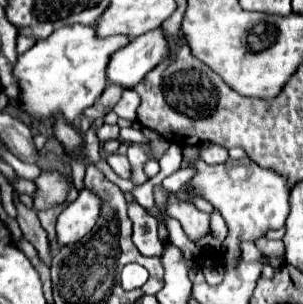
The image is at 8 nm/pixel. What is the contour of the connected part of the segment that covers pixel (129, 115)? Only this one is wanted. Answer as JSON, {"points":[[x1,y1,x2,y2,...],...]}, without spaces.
{"points":[[125,89,119,103,113,107,113,111,129,121,135,121,135,111,139,107,139,95,133,89]]}

